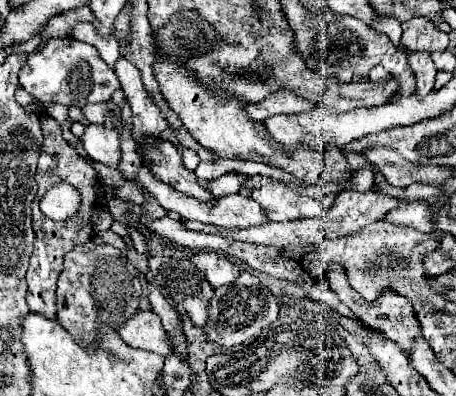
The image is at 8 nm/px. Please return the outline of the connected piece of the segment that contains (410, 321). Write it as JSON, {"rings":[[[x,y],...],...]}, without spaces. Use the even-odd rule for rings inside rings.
{"rings":[[[331,266],[329,272],[327,272],[327,278],[329,278],[329,282],[331,282],[331,290],[339,296],[339,300],[341,300],[345,306],[349,306],[349,308],[361,318],[363,324],[367,324],[369,328],[381,332],[387,340],[395,342],[395,344],[401,348],[401,352],[403,352],[405,356],[411,356],[411,348],[413,348],[415,340],[421,336],[421,326],[419,326],[419,320],[417,320],[417,316],[415,316],[415,312],[413,312],[413,306],[411,306],[411,302],[409,302],[407,298],[403,298],[403,296],[399,296],[399,294],[395,294],[395,292],[391,292],[391,290],[385,290],[385,294],[383,294],[377,302],[367,302],[363,296],[359,296],[359,294],[349,286],[347,276],[345,276],[345,272],[341,272],[339,266]]]}

